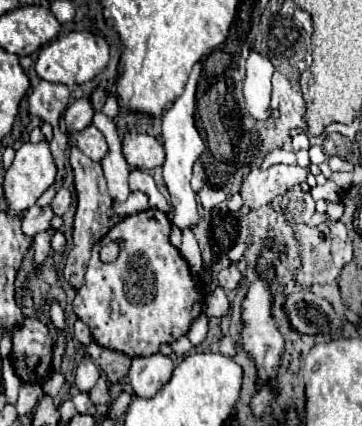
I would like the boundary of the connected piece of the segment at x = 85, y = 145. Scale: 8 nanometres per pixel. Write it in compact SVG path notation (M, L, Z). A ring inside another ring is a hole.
M87 125L87 127L77 135L75 145L77 145L87 157L91 157L93 161L101 161L103 155L107 153L105 137L103 137L103 133L101 133L95 125Z

